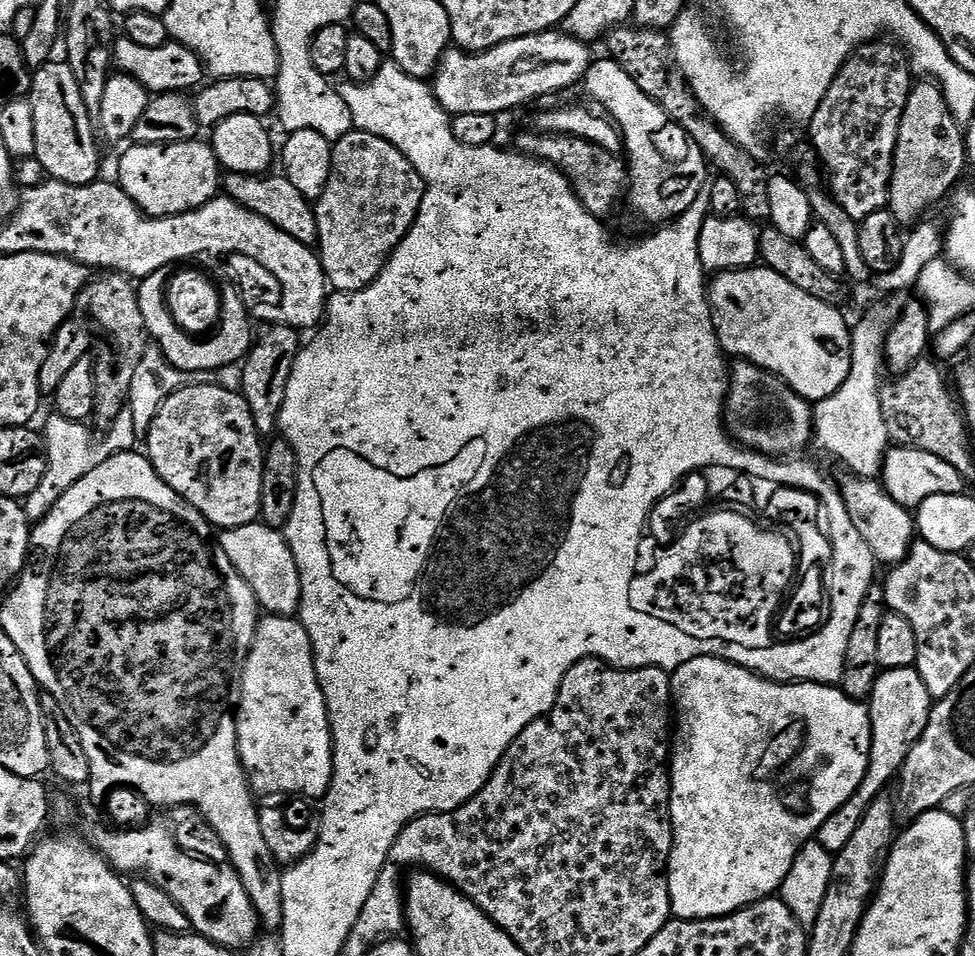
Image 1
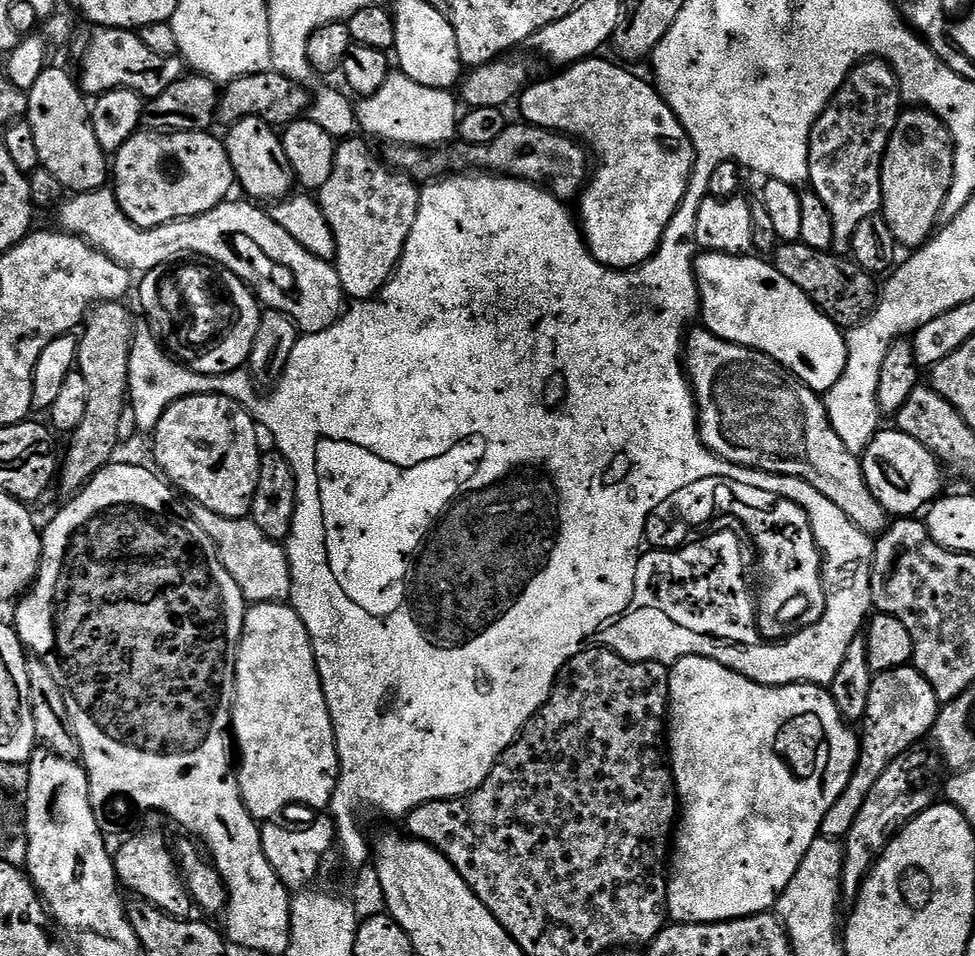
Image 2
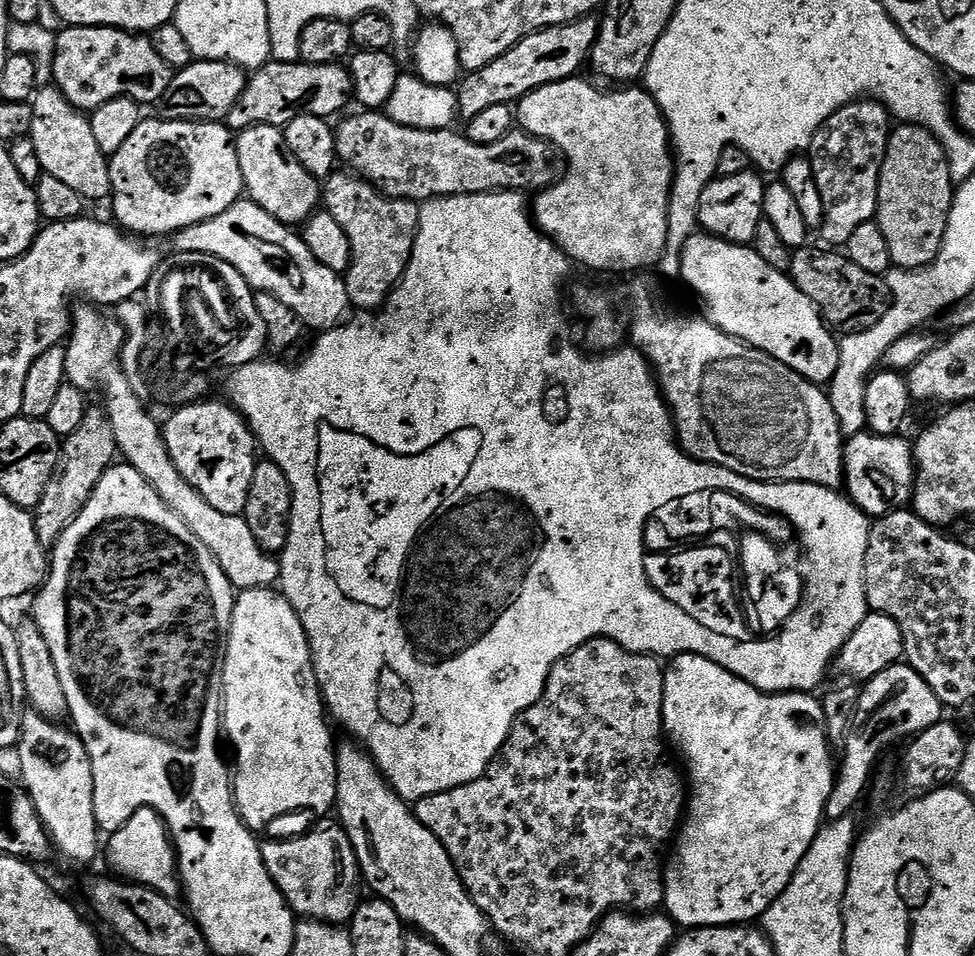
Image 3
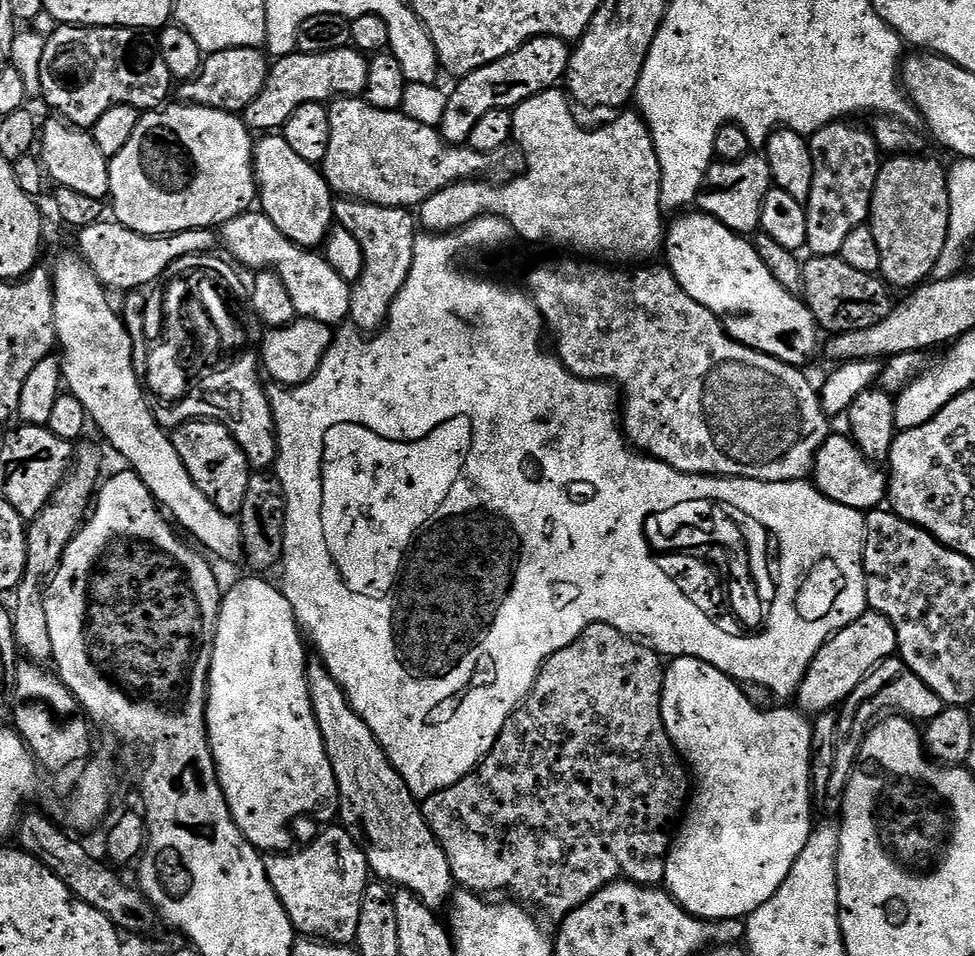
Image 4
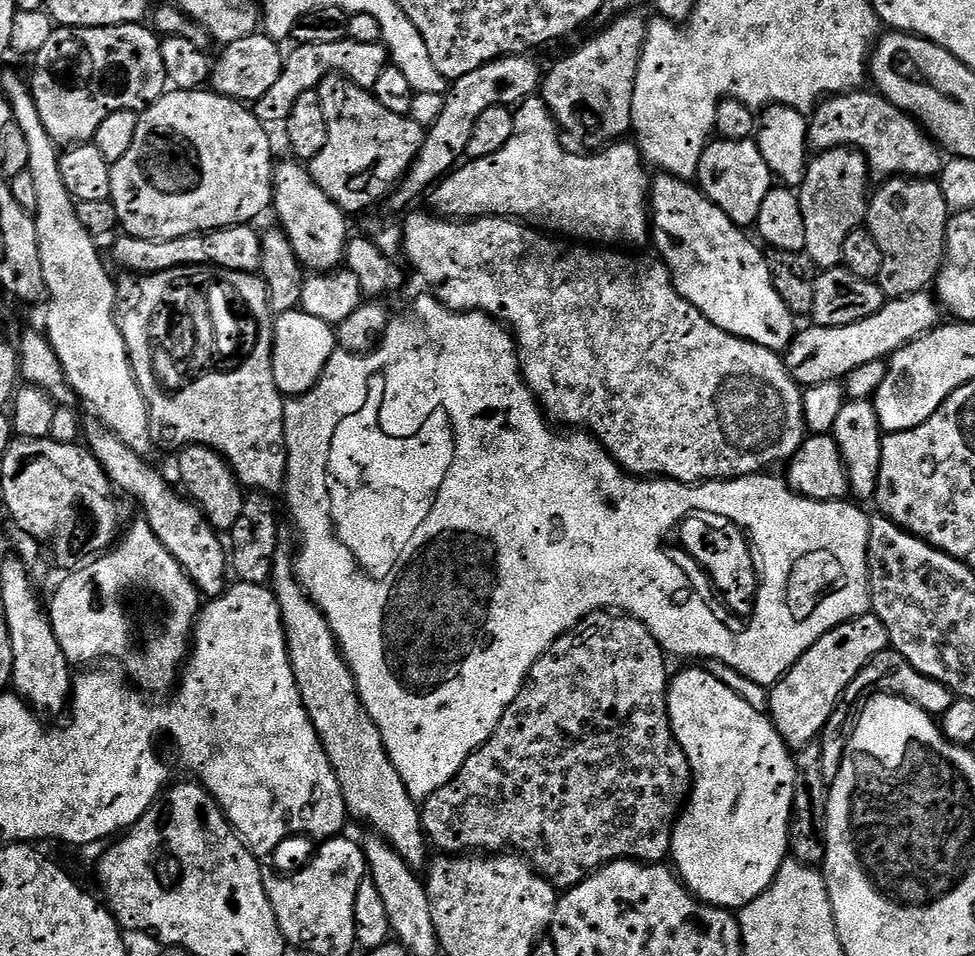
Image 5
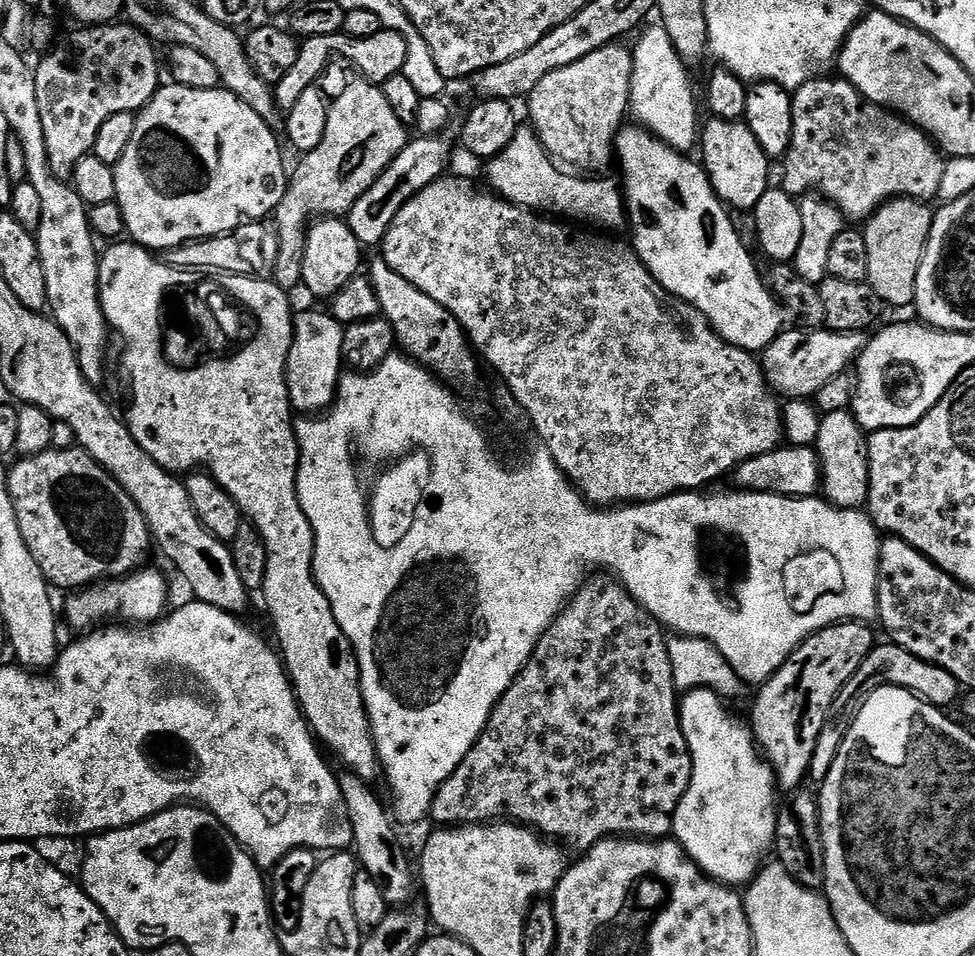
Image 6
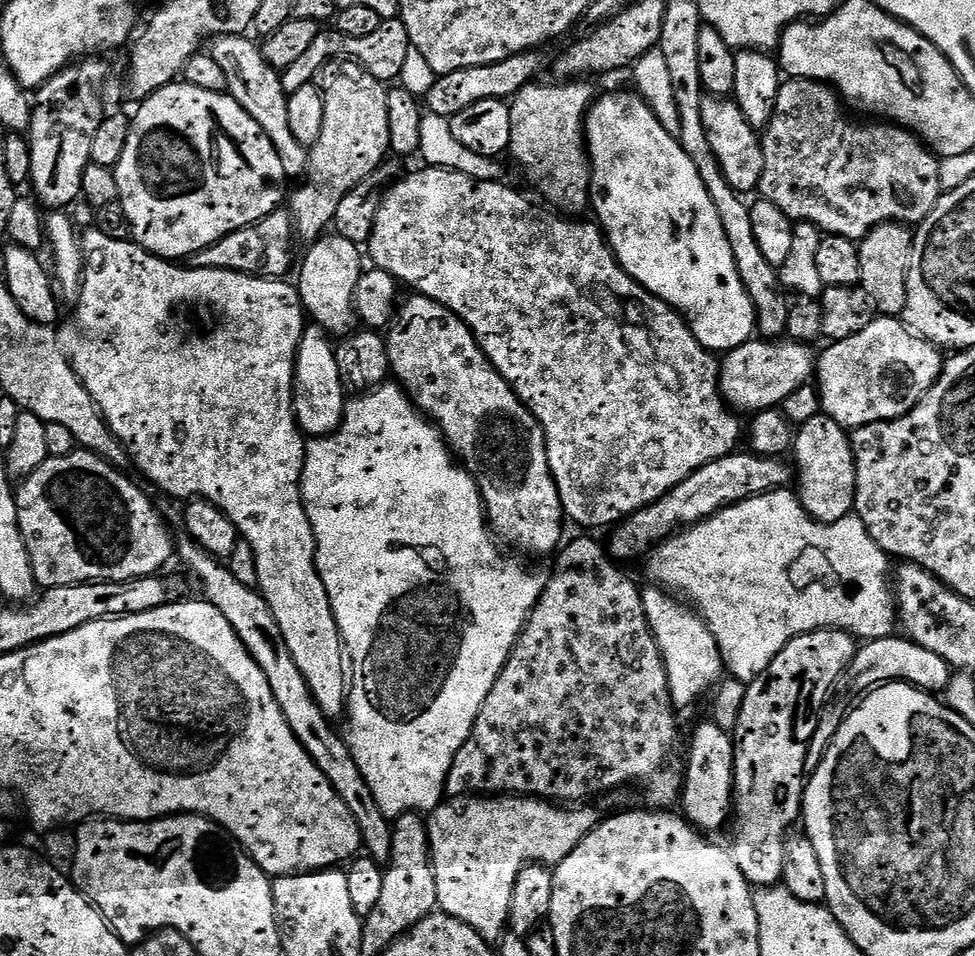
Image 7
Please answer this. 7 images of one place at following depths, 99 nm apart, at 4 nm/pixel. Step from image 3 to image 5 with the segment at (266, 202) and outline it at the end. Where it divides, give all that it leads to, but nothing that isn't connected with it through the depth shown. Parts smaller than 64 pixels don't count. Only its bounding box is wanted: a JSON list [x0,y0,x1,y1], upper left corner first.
[272,163,350,274]

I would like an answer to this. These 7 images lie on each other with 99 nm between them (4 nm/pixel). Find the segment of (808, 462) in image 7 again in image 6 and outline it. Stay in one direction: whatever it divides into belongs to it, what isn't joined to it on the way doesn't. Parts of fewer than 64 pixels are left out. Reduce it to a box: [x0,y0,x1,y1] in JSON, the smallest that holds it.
[815,411,870,510]

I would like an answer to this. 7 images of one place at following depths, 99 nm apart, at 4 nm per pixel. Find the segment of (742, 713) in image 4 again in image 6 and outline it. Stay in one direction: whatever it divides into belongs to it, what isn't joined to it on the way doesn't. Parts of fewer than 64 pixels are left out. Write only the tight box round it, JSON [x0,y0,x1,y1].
[672,688,778,886]

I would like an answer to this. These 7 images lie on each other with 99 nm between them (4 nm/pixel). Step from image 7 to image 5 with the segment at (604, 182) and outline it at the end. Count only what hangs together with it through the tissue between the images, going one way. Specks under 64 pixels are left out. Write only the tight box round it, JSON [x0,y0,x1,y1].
[650,174,798,353]

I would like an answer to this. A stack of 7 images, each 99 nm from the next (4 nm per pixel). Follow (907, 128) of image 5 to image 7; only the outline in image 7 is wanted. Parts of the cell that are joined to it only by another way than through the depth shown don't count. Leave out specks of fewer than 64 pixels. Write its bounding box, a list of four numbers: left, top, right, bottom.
[758,78,942,241]

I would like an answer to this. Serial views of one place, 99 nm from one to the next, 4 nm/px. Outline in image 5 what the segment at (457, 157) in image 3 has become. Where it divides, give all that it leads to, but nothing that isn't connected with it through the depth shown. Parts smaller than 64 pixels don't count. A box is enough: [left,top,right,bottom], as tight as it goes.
[310,76,425,214]

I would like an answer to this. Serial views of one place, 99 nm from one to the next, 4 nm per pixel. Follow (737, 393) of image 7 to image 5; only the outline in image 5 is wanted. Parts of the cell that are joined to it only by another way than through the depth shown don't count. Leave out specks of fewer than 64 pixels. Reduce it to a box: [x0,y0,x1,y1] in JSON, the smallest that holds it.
[782,290,941,386]

